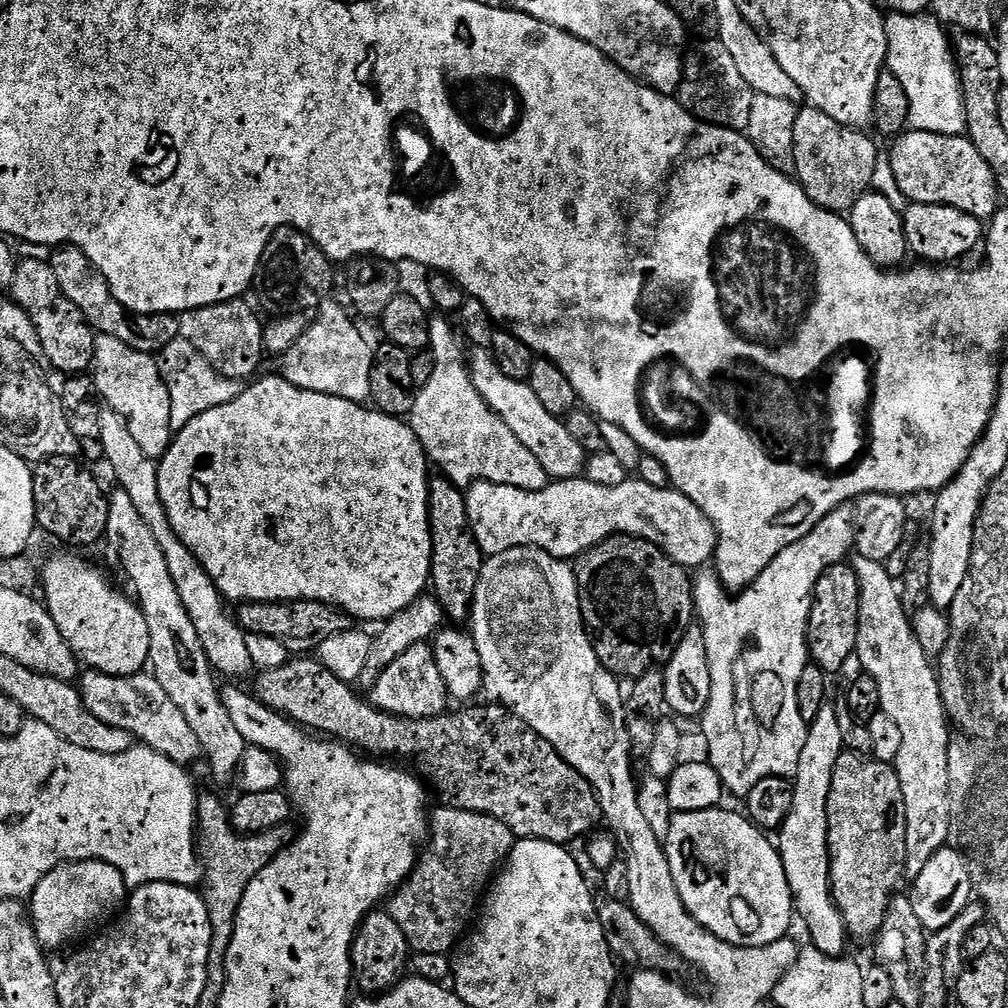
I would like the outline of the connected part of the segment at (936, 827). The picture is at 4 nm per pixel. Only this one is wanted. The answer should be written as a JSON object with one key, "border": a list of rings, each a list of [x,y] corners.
{"border":[[[857,555],[851,561],[860,587],[858,606],[858,642],[855,659],[865,673],[878,682],[880,711],[890,714],[902,730],[902,750],[894,765],[906,806],[906,872],[915,878],[939,848],[948,843],[951,826],[948,783],[948,744],[950,720],[940,696],[937,669],[919,645],[912,621],[902,608],[897,577],[887,573],[885,565]]]}

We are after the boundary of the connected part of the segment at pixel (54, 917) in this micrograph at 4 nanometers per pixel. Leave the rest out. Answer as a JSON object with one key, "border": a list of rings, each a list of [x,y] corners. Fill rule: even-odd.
{"border":[[[74,860],[50,870],[50,874],[38,882],[30,897],[30,919],[40,947],[64,950],[71,945],[68,944],[71,940],[83,941],[105,923],[104,915],[111,908],[119,909],[125,903],[129,892],[124,875],[101,860]]]}

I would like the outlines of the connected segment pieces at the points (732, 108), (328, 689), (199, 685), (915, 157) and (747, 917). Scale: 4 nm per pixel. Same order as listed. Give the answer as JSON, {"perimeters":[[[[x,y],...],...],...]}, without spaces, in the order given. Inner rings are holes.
{"perimeters":[[[[708,38],[700,42],[684,61],[684,78],[676,93],[680,104],[696,119],[707,124],[736,131],[747,131],[751,115],[751,103],[755,92],[750,90],[731,57],[728,44],[718,38]]],[[[316,658],[289,659],[288,663],[274,670],[260,672],[255,680],[256,699],[267,708],[287,716],[293,724],[298,724],[313,733],[335,738],[361,753],[371,754],[376,758],[397,756],[400,760],[412,760],[411,767],[429,785],[432,783],[436,787],[441,805],[498,818],[498,822],[502,822],[512,831],[513,837],[545,840],[551,844],[568,846],[571,845],[571,840],[576,840],[579,836],[587,837],[601,823],[600,800],[590,782],[582,778],[582,774],[578,774],[574,766],[566,763],[558,754],[558,750],[554,750],[554,746],[550,746],[550,742],[542,738],[542,734],[526,726],[524,720],[511,715],[509,709],[503,706],[495,706],[496,708],[490,709],[489,712],[484,708],[468,706],[465,707],[468,708],[465,712],[456,712],[453,716],[451,714],[431,716],[429,720],[395,716],[380,711],[365,697],[364,701],[359,696],[361,693],[353,685],[330,674],[330,670],[326,670],[326,666]]],[[[117,487],[113,492],[108,496],[104,535],[106,544],[116,551],[120,559],[121,570],[136,587],[134,596],[148,627],[146,660],[151,675],[156,677],[162,690],[170,694],[170,702],[182,710],[186,722],[190,722],[190,730],[194,730],[203,759],[208,759],[213,774],[220,780],[228,780],[231,776],[233,779],[240,771],[246,745],[230,714],[226,714],[226,706],[220,697],[221,685],[216,684],[217,673],[213,672],[206,658],[206,650],[202,650],[198,630],[194,630],[194,622],[190,622],[190,614],[186,606],[182,606],[182,598],[178,598],[178,586],[174,586],[174,578],[170,578],[170,570],[166,567],[166,554],[162,554],[162,546],[158,546],[150,525],[134,507],[126,490]]],[[[909,129],[891,144],[888,163],[909,203],[953,205],[981,220],[991,219],[999,211],[1000,195],[993,171],[965,135],[938,135]]],[[[724,806],[714,807],[710,809],[702,809],[700,812],[677,812],[673,815],[668,834],[663,841],[664,852],[668,855],[670,862],[670,874],[674,878],[674,886],[678,890],[678,894],[682,898],[682,902],[686,906],[686,910],[693,918],[696,919],[707,932],[714,934],[718,938],[722,938],[722,942],[730,942],[739,948],[757,948],[758,946],[766,946],[773,944],[779,940],[785,939],[789,935],[788,927],[792,924],[792,916],[794,917],[794,905],[792,903],[792,888],[788,884],[786,878],[786,870],[782,866],[782,858],[778,851],[777,845],[767,840],[765,833],[757,828],[747,815],[736,812],[727,812]]]]}

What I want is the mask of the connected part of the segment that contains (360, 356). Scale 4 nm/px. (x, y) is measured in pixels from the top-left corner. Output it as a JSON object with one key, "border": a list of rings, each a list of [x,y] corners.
{"border":[[[325,303],[319,309],[306,334],[302,334],[296,345],[283,356],[281,364],[284,365],[278,368],[279,375],[302,390],[357,402],[367,401],[370,397],[373,345],[364,341],[359,326],[355,324],[357,321],[332,303]]]}

